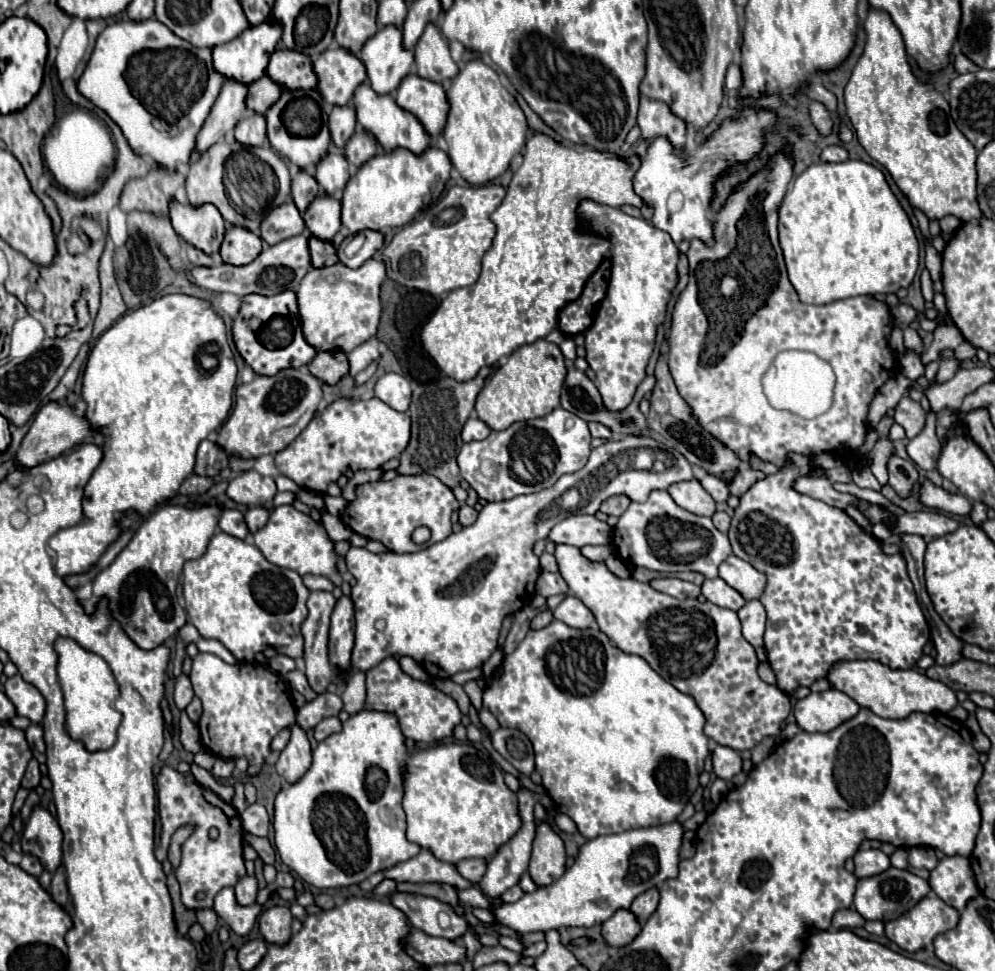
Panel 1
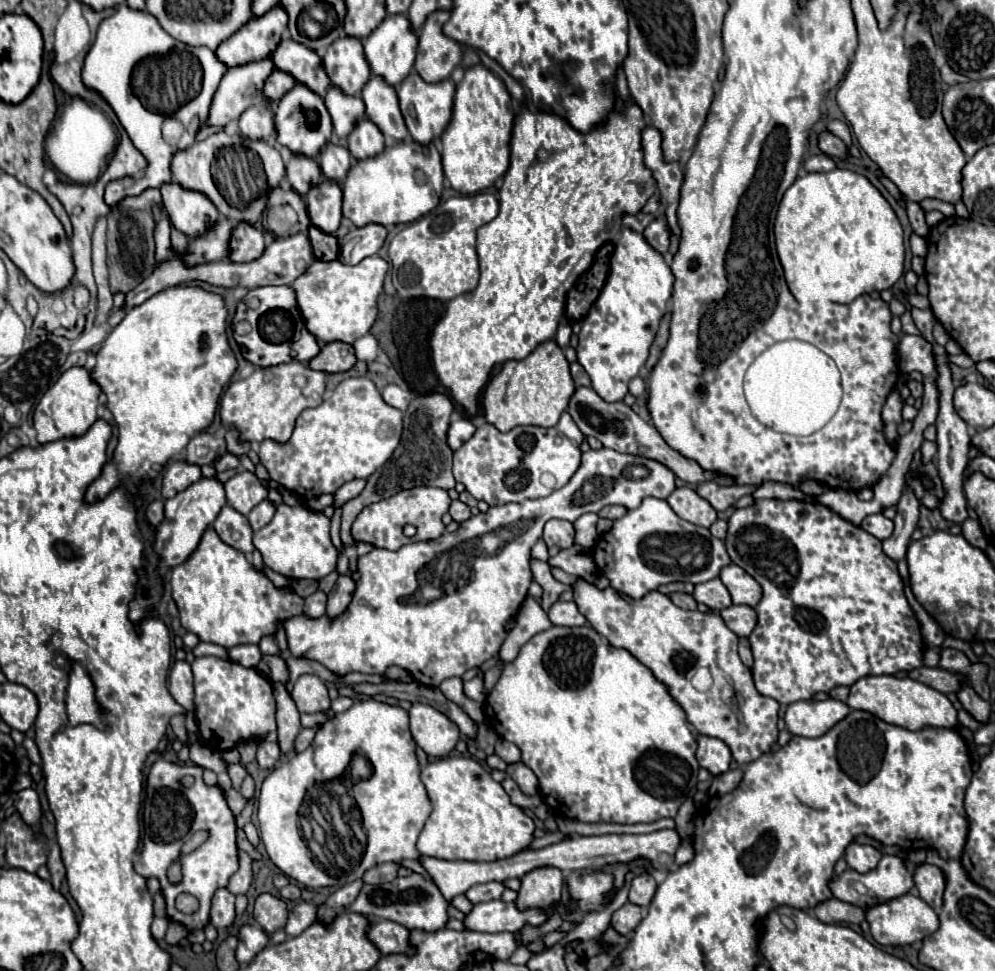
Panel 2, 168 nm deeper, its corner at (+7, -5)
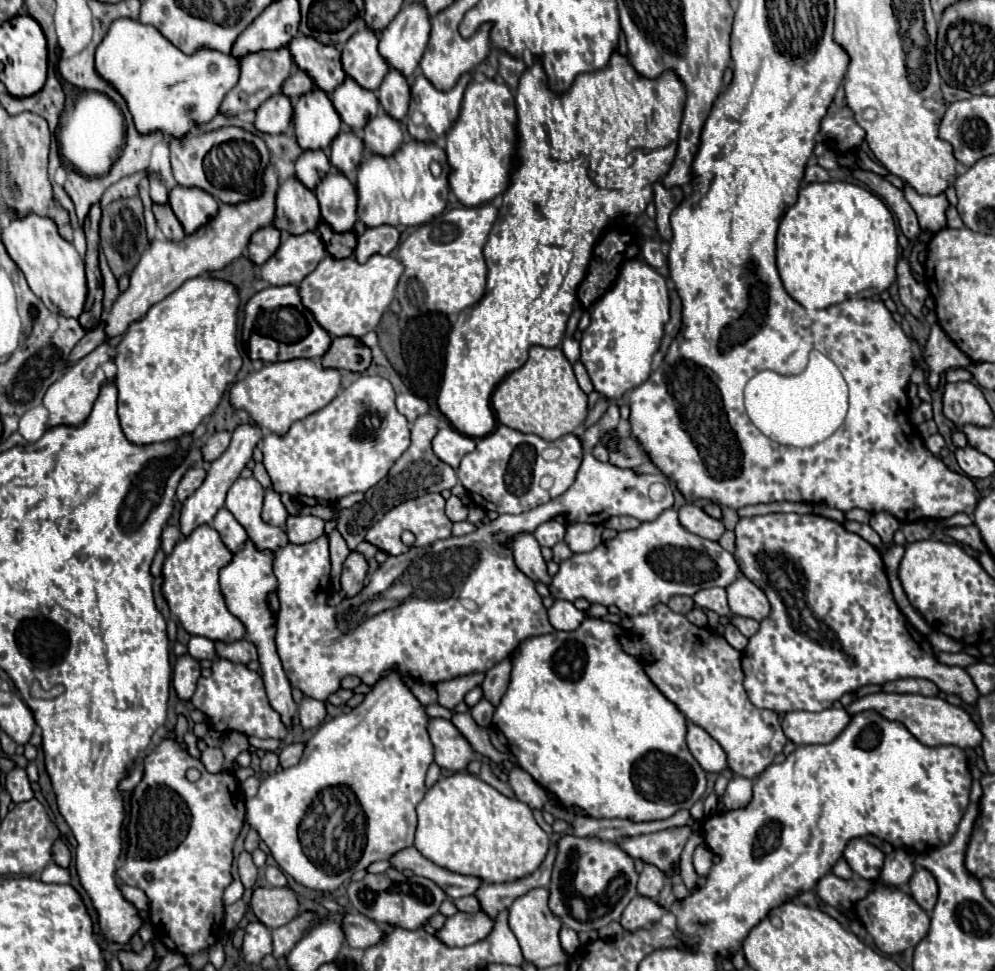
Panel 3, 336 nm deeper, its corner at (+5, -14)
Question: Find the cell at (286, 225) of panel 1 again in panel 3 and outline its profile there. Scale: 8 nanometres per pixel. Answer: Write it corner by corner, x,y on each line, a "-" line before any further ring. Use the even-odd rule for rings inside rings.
296,176
284,180
276,194
274,226
278,230
302,234
308,230
316,230
318,222
320,222
320,206
316,194
308,190

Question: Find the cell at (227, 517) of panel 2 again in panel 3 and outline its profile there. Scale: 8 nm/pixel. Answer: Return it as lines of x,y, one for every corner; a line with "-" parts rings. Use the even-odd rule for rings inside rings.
220,508
220,510
218,510
218,514
216,514
214,520
212,520
212,526
218,530
222,542
224,542
232,552
236,552
238,548
242,548
242,544
244,544
246,538
248,538
246,530
238,524
238,520
236,520
226,508

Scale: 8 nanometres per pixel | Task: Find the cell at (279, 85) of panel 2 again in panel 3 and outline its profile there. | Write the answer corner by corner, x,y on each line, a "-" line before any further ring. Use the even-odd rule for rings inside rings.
296,70
296,72
286,80
286,84
284,84
284,88
282,88
282,92
284,92
286,96
290,96
292,100
298,98
298,96
302,96
302,94
308,94
310,90
314,90
314,80
312,80
310,74
304,72
304,70

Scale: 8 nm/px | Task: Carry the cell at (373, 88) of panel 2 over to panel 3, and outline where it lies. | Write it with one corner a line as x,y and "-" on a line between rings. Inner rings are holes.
392,68
378,88
378,100
382,108
390,112
390,116
394,116
396,120
404,120
404,116
408,114
408,104
410,104
408,78
402,72

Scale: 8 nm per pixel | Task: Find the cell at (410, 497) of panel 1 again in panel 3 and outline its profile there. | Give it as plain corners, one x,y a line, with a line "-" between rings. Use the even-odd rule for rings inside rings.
426,494
426,496
414,498
414,500
402,502
400,506
386,512
384,518
370,528
370,532
366,534
366,540
372,542
374,546
378,546
382,552
398,556
398,554
408,552
408,546
404,546
400,540
400,534
404,530
410,530
416,536
416,546
428,546
440,538
450,538
452,536
452,522
444,514
444,498
440,494

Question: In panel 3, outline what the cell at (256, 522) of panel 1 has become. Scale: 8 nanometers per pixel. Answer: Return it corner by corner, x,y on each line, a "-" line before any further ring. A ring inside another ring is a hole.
274,488
266,490
264,496
264,510
262,510
262,520
270,526
284,526
288,518
288,512
280,500
280,494

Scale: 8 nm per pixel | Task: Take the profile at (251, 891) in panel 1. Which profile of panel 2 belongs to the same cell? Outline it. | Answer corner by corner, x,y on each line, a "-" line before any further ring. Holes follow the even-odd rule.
238,851
238,857
240,857
240,869
232,875
232,879
228,883
228,891
232,895
246,893
252,883
252,859
244,851

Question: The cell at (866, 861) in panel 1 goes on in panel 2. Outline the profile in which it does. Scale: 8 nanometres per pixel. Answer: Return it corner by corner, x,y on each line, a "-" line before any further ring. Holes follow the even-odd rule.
852,843
848,849
846,849
846,863
850,869
858,871
858,873
868,873
872,871
878,861
882,859
882,853
870,845
858,845
858,843

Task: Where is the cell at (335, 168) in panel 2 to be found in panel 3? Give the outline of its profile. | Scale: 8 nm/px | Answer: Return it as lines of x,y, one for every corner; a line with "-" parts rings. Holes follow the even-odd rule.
352,130
340,132
330,148
330,162
344,174
350,174
358,168
364,156
364,142

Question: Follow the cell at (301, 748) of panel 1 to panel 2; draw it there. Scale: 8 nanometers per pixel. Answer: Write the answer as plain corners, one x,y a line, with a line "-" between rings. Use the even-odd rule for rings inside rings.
274,683
274,695
278,703
276,721
278,721
278,745
284,755
294,751
294,739
300,733
300,713
288,695
286,687
282,683

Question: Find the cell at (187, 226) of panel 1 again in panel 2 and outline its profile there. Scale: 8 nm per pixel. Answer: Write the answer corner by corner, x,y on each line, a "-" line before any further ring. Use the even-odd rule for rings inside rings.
166,183
160,193
172,225
190,239
204,235
220,217
212,201
198,191
184,191
178,183

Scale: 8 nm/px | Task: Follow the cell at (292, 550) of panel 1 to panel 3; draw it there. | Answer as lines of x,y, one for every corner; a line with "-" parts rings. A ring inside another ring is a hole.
586,452
586,454
584,454
584,460
582,460
582,464
580,464
580,468
578,468
578,478
574,480
574,484
572,484
572,486
570,486
560,498
554,498
554,500
550,500
548,504
542,504
542,506
538,506
538,508
534,508
534,510
528,510
528,512
522,512
522,514
518,514
518,516
514,516
514,514
500,514
494,522
488,522
488,524
480,526
474,534
466,534
466,536
460,536
460,538
450,536
450,538
446,538
446,540
438,540
438,542
434,542
434,544
430,544
430,546
424,546
424,548
410,548
406,554
390,556
390,558
388,558
388,560
386,560
386,562
384,562
384,564
382,564
382,566
370,576
370,582
362,588
360,594
356,594
354,598
346,598
346,600
342,600
338,606
329,606
327,604
327,595
322,592
322,589
330,588
329,539
326,538
326,536
320,536
320,538
317,538
308,544
288,544
286,548
276,550
276,560
274,560
274,574
276,574
276,578
278,578
278,600
280,600
276,646
278,646
280,660
282,660
282,664
284,664
286,676
288,676
292,688
298,688
304,696
308,696
308,698
316,698
316,700
326,700
330,694
334,694
336,690
340,690
340,682
342,682
342,678
344,678
344,676
350,676
350,674
362,678
364,684
374,686
374,684
378,682
378,678
380,678
384,672
392,670
392,668
400,668
400,672
410,674
414,680
420,680
420,682
426,682
426,684
436,684
436,682
440,682
440,680
450,680
450,678
456,678
456,676
462,676
462,674
472,674
472,672
488,672
488,670
494,668
498,662
502,662
502,660
504,660
504,658
506,658
506,656
508,656
508,654
510,654
510,652
512,652
522,640
526,640
526,638
530,638
530,636
550,634
550,632
554,630
554,628
550,626
550,622
548,622
546,608
544,608
544,604
542,604
540,594
538,594
536,588
534,588
534,582
532,582
526,574
518,572
518,568
516,568
516,564
514,564
510,552
496,552
498,548
504,548
502,544
504,544
512,534
516,534
516,532
524,532
524,530
526,530
526,532
534,532
534,528
538,528
538,524
542,524
542,522
554,518
556,514
566,514
568,524
574,524
576,520
580,520
580,522
588,522
588,524
604,524
604,522
606,522
608,518
612,518
612,516
632,516
632,518
638,518
638,520
642,520
642,522
648,522
648,520
656,520
664,510
672,508
672,504
674,504
672,488
670,488
668,480
666,480
662,474
654,474
654,476
650,476
650,474
642,474
642,476
638,476
638,474
634,474
632,470
620,470
620,468
608,464
608,462
604,464
604,462
596,460
590,452
-
656,482
660,482
660,484
666,486
666,494
664,494
664,498
662,498
660,502
654,502
654,500
650,500
650,496
648,496
650,486
656,484
-
394,584
402,584
402,586
406,588
404,598
398,598
398,606
396,606
396,610
388,610
388,608
384,608
386,604
378,606
378,596
380,596
382,592
386,592
390,586
394,586

